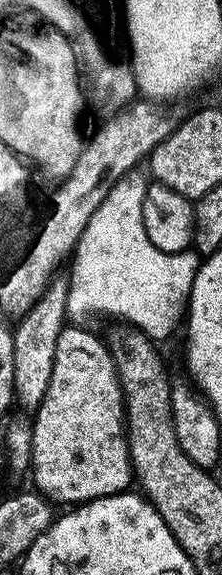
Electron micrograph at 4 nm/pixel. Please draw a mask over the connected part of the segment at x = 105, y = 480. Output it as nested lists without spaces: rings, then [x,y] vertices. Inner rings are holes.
[[[66,328],[62,332],[61,343],[58,344],[58,354],[55,356],[53,382],[50,384],[49,391],[46,394],[45,402],[42,403],[40,410],[35,415],[33,422],[33,467],[31,470],[31,478],[37,481],[36,489],[50,503],[58,504],[62,502],[65,508],[76,508],[87,502],[94,502],[100,498],[110,498],[116,494],[124,494],[126,492],[121,486],[127,489],[125,482],[134,485],[135,475],[132,460],[125,462],[125,453],[129,451],[129,439],[127,437],[127,395],[122,387],[121,378],[117,371],[117,363],[114,361],[114,351],[105,347],[99,339],[93,334],[88,334],[85,328]]]

